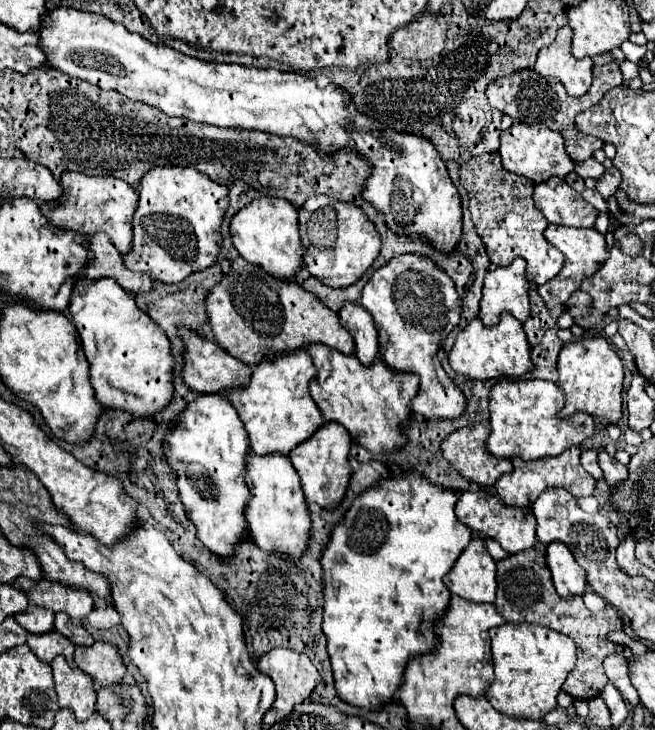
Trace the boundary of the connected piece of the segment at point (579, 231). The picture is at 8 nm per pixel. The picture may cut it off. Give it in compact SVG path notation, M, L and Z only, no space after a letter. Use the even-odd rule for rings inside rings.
M549 224L545 228L545 238L565 254L565 264L561 268L561 272L551 278L549 282L537 286L537 292L539 296L543 298L543 302L547 304L549 308L549 314L551 318L559 318L563 312L565 312L565 302L571 298L573 292L579 290L581 282L589 276L593 276L597 272L597 262L605 262L605 256L607 256L607 248L605 248L605 238L603 234L599 234L595 228L575 228L575 226L561 226L561 224Z

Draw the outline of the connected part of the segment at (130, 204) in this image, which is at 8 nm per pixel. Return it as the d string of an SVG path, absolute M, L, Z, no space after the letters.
M65 172L61 176L61 188L63 188L61 198L39 204L39 210L51 224L75 230L83 236L105 232L121 254L131 250L131 238L133 238L131 222L139 200L137 190L133 186L111 176L85 176L81 172Z

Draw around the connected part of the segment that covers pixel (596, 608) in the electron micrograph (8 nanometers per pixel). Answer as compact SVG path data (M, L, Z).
M584 593L583 601L585 606L592 612L599 612L603 610L603 608L605 608L606 606L606 603L603 598L601 598L595 593Z

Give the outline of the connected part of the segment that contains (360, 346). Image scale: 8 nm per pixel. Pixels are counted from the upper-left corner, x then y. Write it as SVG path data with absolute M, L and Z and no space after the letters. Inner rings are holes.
M345 302L343 308L339 310L339 320L341 320L343 328L349 330L349 334L355 340L355 352L353 354L363 364L371 364L377 356L377 350L379 350L377 330L375 330L371 314L361 304Z

